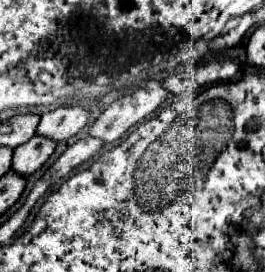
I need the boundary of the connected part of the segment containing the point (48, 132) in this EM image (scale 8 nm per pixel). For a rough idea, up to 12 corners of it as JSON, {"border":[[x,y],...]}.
{"border":[[78,104],[42,114],[36,134],[62,142],[78,134],[90,112]]}

